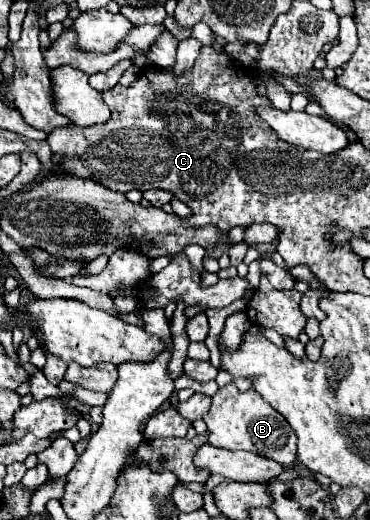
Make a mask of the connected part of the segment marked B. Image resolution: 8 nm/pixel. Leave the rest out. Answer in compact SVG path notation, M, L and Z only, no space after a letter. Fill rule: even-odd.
M231 382L219 388L211 400L213 400L211 410L203 416L209 428L209 444L227 448L227 450L255 452L283 466L289 466L297 460L297 436L293 428L287 424L287 420L277 410L273 410L253 390L239 392L237 386Z

